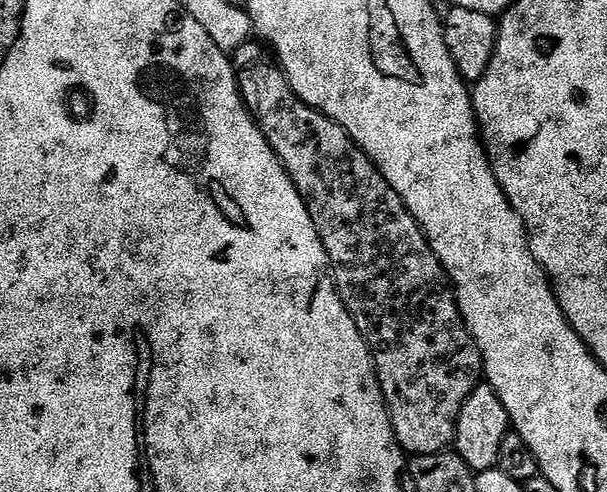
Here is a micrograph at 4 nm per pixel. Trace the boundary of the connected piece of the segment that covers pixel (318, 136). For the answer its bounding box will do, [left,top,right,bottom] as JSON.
[233,41,483,456]

